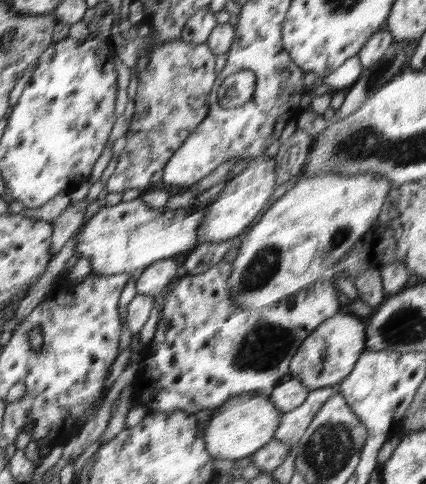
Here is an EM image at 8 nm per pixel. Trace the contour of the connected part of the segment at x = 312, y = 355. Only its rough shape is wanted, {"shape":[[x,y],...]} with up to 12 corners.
{"shape":[[350,312],[327,319],[294,354],[294,377],[320,373],[340,385],[364,347],[364,325]]}

